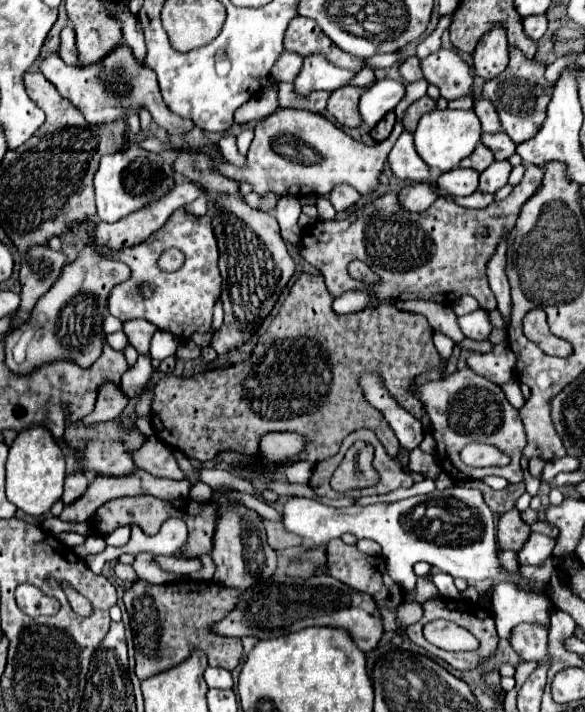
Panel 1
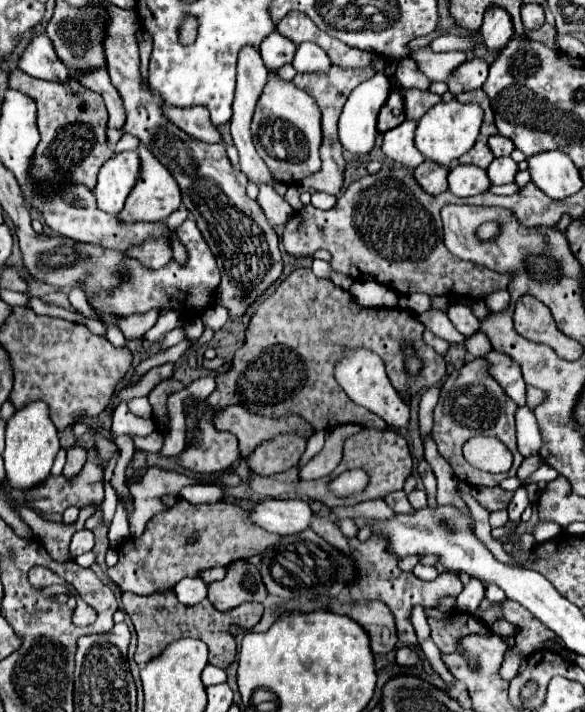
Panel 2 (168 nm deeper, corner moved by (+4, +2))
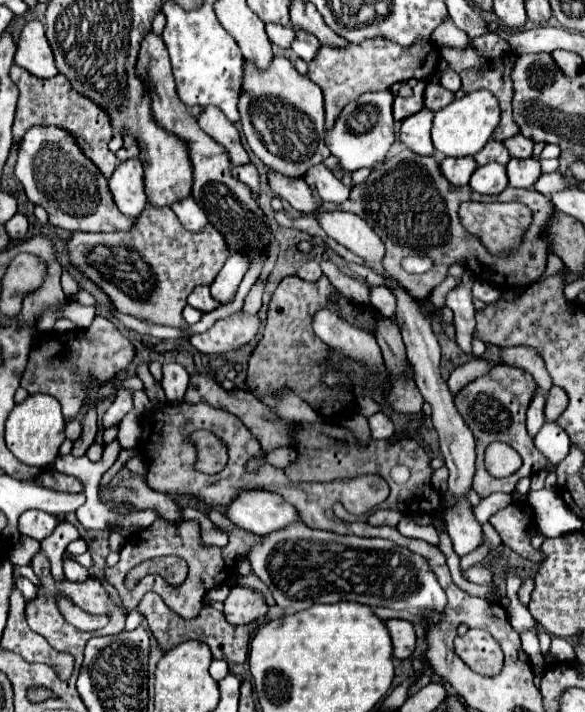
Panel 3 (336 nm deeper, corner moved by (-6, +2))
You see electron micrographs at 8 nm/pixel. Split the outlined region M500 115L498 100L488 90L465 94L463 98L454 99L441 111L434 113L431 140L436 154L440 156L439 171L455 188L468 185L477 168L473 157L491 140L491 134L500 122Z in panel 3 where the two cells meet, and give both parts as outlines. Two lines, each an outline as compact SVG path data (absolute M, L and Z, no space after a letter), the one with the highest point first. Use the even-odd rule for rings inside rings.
M477 90L454 99L441 111L434 113L431 140L436 154L449 158L474 157L491 140L491 134L500 122L500 115L498 100L488 90Z
M464 156L464 158L440 157L439 171L444 175L452 186L459 188L467 186L477 164L472 156Z

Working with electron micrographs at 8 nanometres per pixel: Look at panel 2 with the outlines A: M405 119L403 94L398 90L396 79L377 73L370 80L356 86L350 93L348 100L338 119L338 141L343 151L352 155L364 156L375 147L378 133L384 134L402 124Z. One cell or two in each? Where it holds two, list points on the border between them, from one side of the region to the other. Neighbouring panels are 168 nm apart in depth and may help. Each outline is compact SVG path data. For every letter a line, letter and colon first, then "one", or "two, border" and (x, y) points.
A: two, border (389, 77), (389, 93), (376, 118), (376, 129), (379, 132)

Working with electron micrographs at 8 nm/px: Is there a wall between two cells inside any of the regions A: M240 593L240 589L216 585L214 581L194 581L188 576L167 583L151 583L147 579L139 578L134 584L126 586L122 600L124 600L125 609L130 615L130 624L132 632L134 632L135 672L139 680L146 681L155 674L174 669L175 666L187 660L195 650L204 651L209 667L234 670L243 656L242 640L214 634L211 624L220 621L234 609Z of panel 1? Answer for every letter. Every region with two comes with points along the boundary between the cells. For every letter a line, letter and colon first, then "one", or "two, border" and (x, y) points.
A: one

